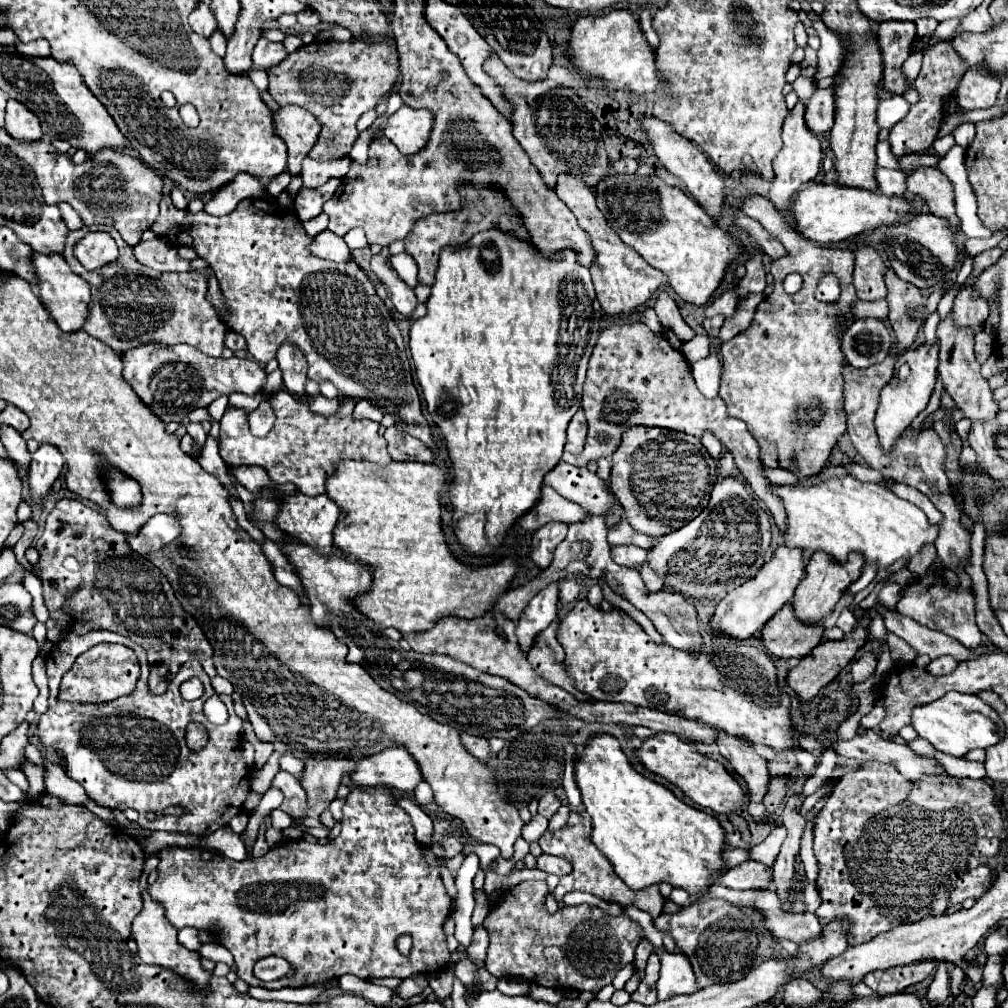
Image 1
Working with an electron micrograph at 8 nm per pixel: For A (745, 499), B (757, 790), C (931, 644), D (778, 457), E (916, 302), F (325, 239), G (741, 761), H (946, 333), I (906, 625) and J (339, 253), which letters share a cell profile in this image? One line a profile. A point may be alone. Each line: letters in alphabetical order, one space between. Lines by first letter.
A
B G
C I
D
E
F J
H

